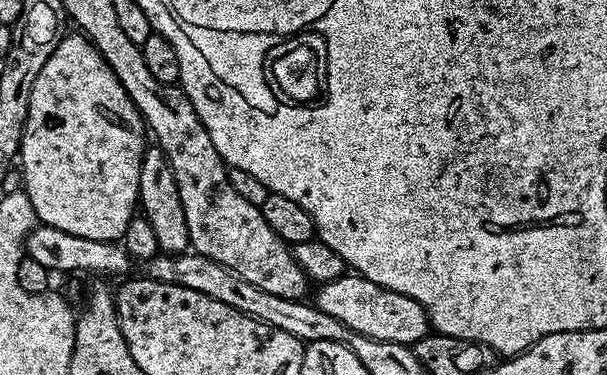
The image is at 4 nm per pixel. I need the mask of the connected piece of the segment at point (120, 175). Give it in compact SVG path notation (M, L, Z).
M72 32L69 38L68 35L61 37L50 60L46 60L42 72L38 72L38 80L34 80L30 112L26 116L18 155L18 166L24 169L22 189L28 195L37 219L45 226L70 232L70 236L120 242L126 224L138 210L140 169L146 149L144 134L144 118L95 46L79 32Z

